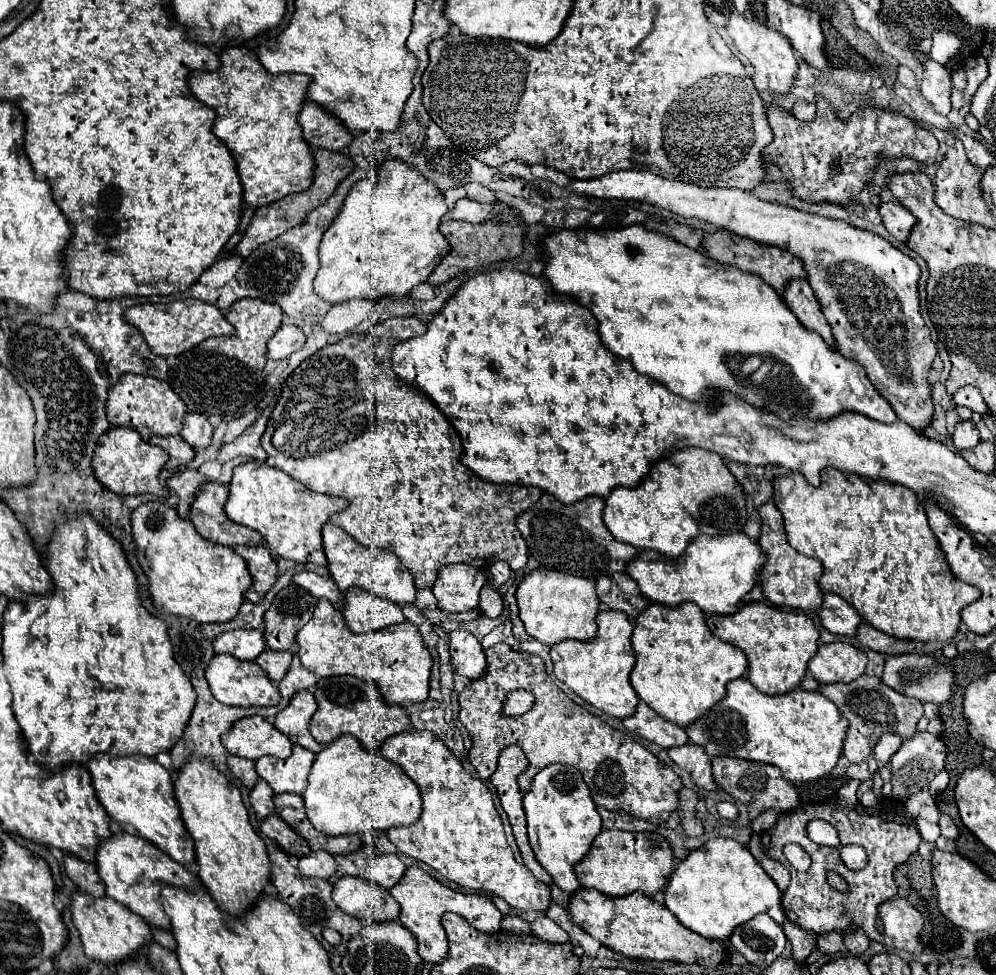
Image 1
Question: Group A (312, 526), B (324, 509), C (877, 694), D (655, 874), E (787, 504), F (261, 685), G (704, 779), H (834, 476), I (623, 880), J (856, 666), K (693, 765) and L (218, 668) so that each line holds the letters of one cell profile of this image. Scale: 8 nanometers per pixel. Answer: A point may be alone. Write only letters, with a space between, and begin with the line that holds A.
A B
C
D I
E H
F L
G K
J

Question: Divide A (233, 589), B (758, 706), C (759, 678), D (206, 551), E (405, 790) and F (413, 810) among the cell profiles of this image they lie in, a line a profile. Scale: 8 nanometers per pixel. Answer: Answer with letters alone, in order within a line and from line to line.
A D
B
C
E F

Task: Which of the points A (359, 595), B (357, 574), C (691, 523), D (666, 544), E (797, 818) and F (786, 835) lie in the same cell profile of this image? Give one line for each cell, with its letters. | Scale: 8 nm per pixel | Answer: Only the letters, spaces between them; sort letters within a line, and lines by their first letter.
A
B
C D
E F

